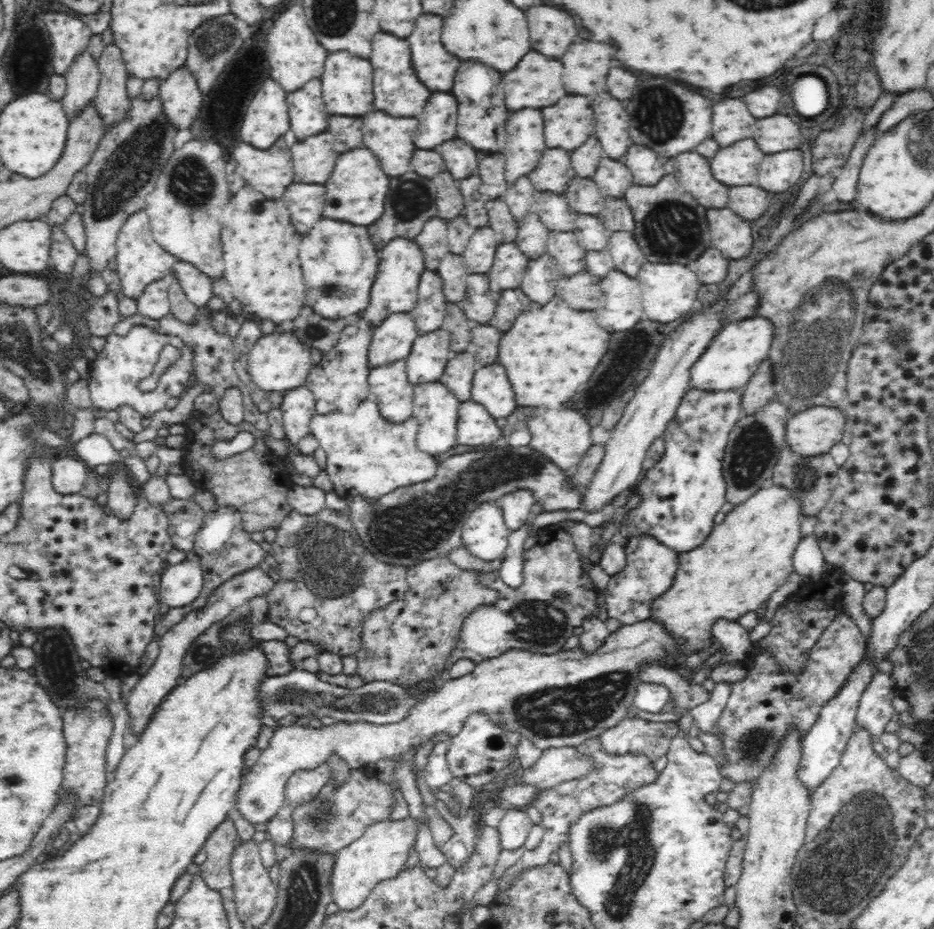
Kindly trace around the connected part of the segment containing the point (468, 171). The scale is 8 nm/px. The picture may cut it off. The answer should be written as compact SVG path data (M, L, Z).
M461 139L448 140L448 142L440 144L436 151L440 152L444 158L447 171L452 178L464 180L466 177L478 174L481 154Z

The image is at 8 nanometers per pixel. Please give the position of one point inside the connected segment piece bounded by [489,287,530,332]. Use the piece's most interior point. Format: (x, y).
(511, 301)

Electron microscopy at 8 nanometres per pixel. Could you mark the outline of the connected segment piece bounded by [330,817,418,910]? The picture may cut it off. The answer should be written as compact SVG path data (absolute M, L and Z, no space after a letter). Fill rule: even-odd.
M408 817L403 820L386 820L365 828L358 840L338 851L330 874L330 895L339 909L358 908L372 889L384 880L393 879L405 868L408 852L417 842L418 820Z

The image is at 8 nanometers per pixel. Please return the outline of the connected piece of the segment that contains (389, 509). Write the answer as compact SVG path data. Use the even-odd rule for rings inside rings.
M530 447L498 448L490 450L480 458L476 464L476 452L470 454L450 455L444 462L439 460L436 476L430 482L424 484L414 484L408 488L400 487L375 503L368 503L364 497L354 497L350 502L349 519L353 527L362 539L362 544L367 550L382 563L406 568L420 564L424 560L432 560L446 556L455 548L460 548L462 544L462 528L465 518L479 505L486 502L494 502L505 494L517 491L518 489L530 489L534 495L535 502L542 506L542 510L535 515L532 514L530 520L544 512L552 510L576 510L582 504L582 494L580 490L574 490L566 482L566 474L562 472L558 465L552 461L545 460L544 456L539 456L537 452L530 450ZM452 458L460 458L462 464L458 468L452 468Z

